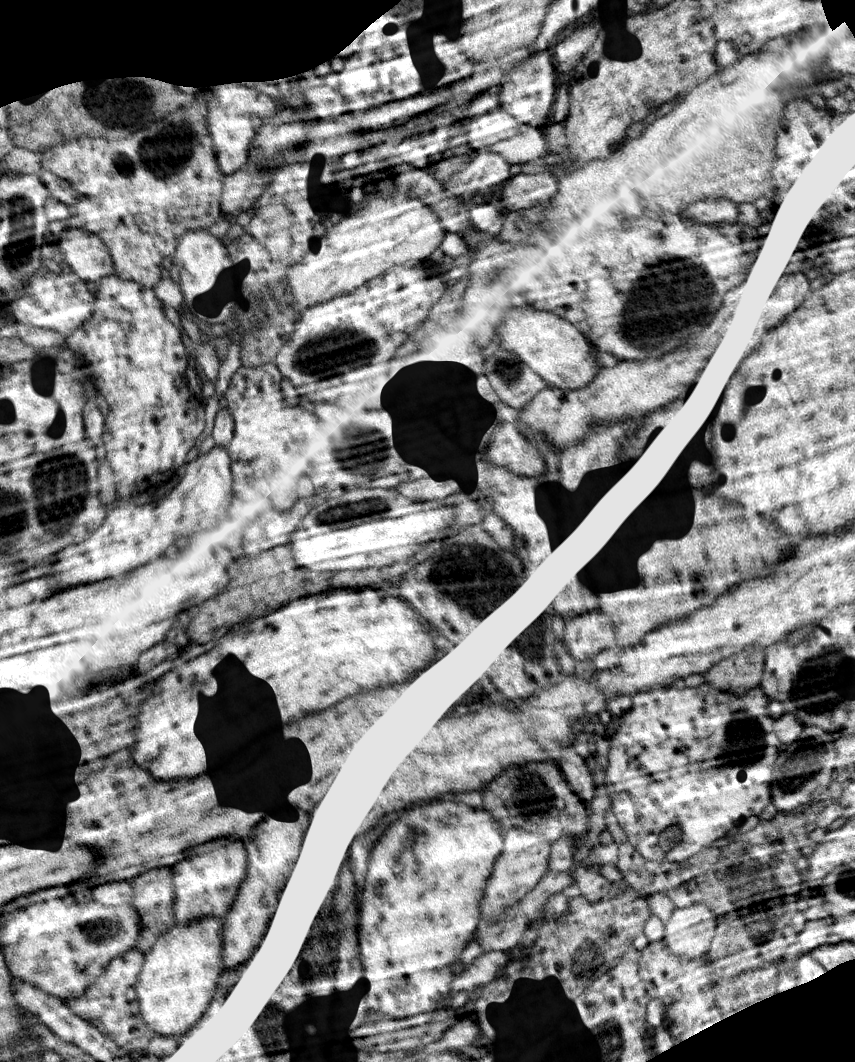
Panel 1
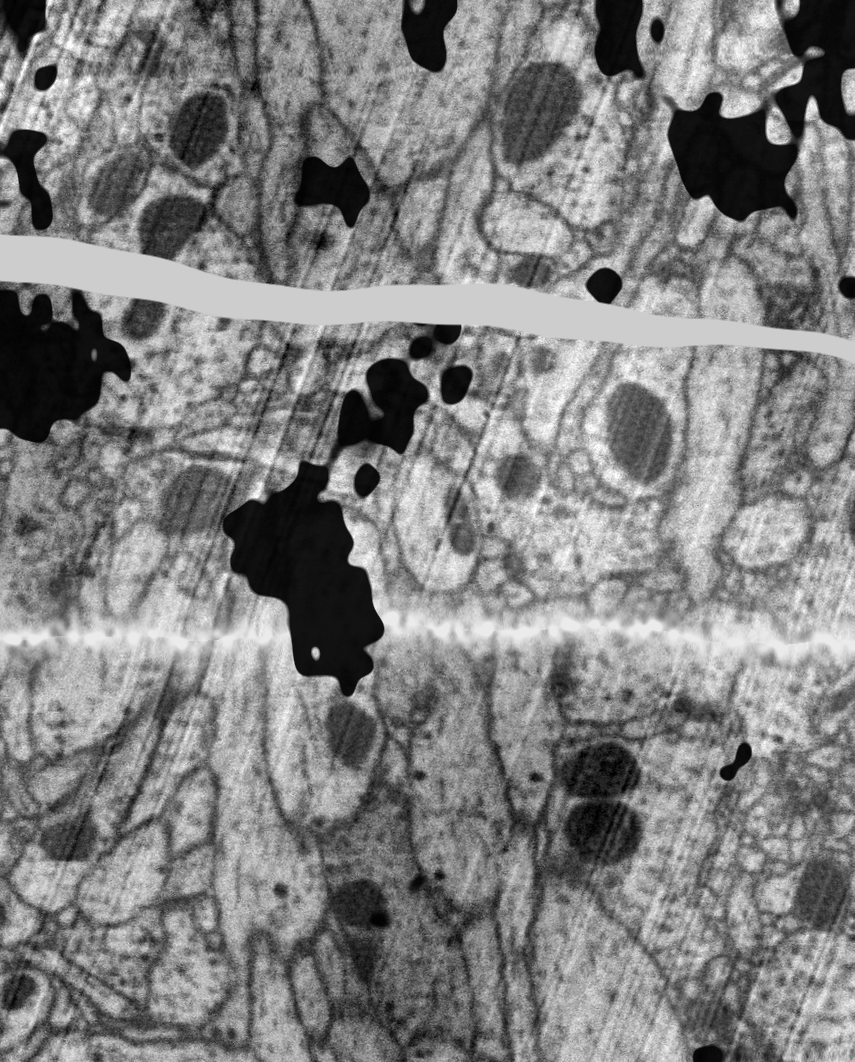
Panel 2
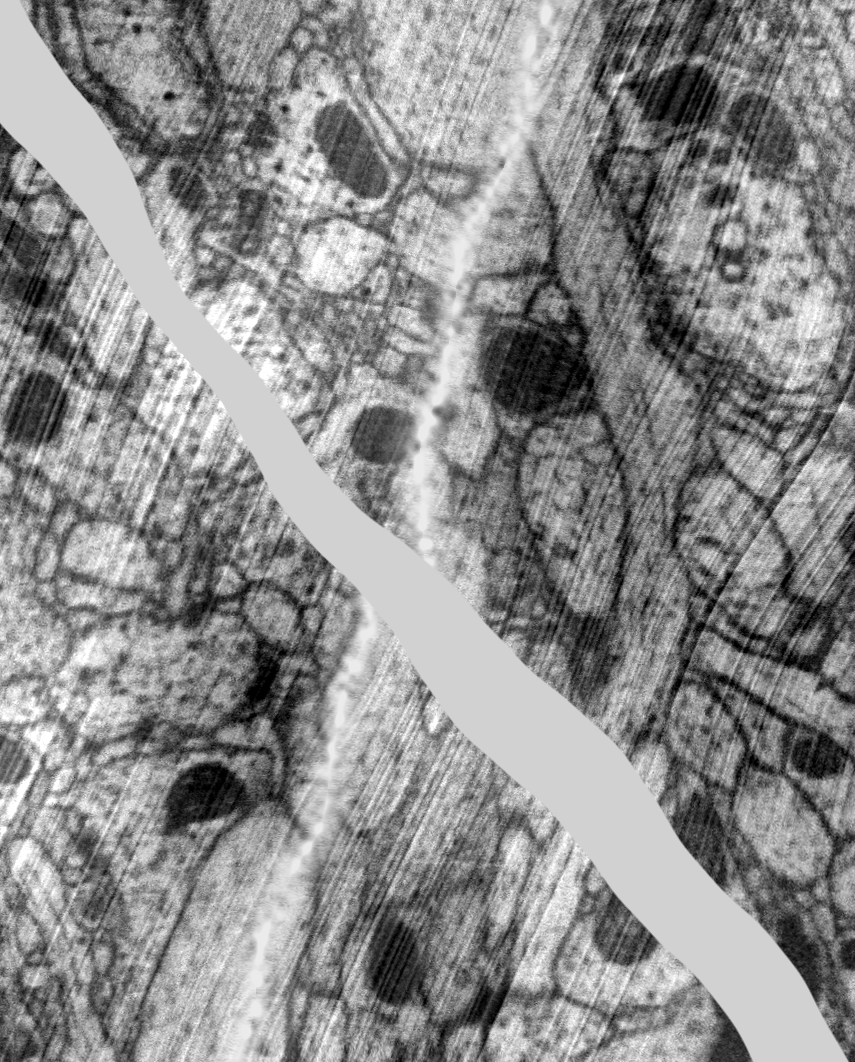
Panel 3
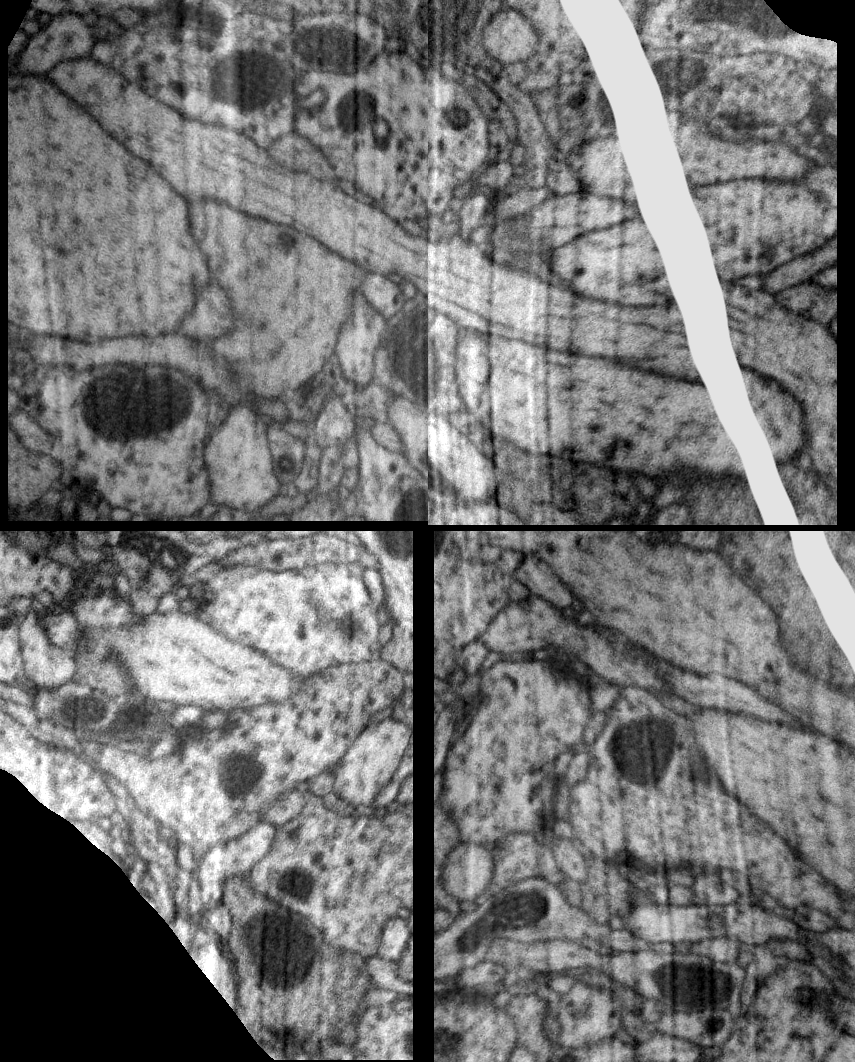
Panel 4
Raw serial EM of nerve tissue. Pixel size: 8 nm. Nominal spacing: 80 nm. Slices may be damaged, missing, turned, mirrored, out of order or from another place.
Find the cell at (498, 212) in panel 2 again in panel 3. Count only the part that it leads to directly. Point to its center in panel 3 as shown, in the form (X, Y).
(333, 258)

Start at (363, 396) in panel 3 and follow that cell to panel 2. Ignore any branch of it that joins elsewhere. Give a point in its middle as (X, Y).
(559, 543)

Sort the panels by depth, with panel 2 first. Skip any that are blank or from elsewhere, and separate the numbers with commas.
2, 1, 4, 3

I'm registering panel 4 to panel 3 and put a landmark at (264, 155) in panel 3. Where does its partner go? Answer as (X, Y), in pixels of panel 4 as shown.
(113, 499)

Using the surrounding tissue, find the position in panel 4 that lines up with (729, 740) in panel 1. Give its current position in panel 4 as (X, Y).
(368, 126)

